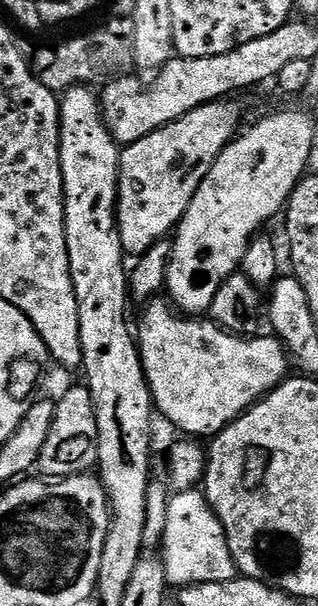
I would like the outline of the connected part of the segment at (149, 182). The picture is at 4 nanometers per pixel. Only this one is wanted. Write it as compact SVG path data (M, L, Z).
M235 98L219 99L204 103L198 109L178 117L178 121L154 129L146 137L127 144L120 153L120 176L118 177L118 197L116 198L116 221L120 225L120 240L129 256L138 257L150 249L160 239L171 236L182 221L198 185L210 173L214 161L236 138L240 127L240 107Z

